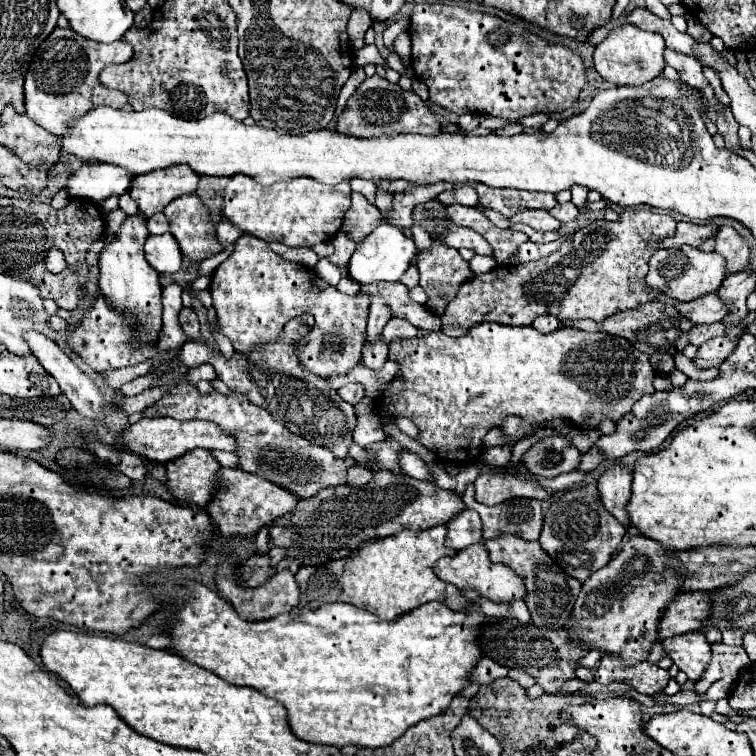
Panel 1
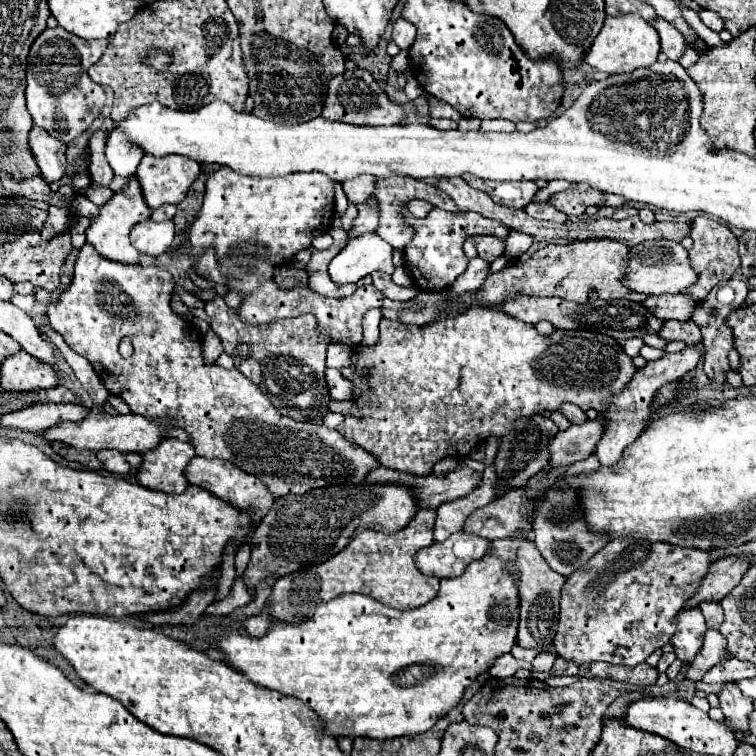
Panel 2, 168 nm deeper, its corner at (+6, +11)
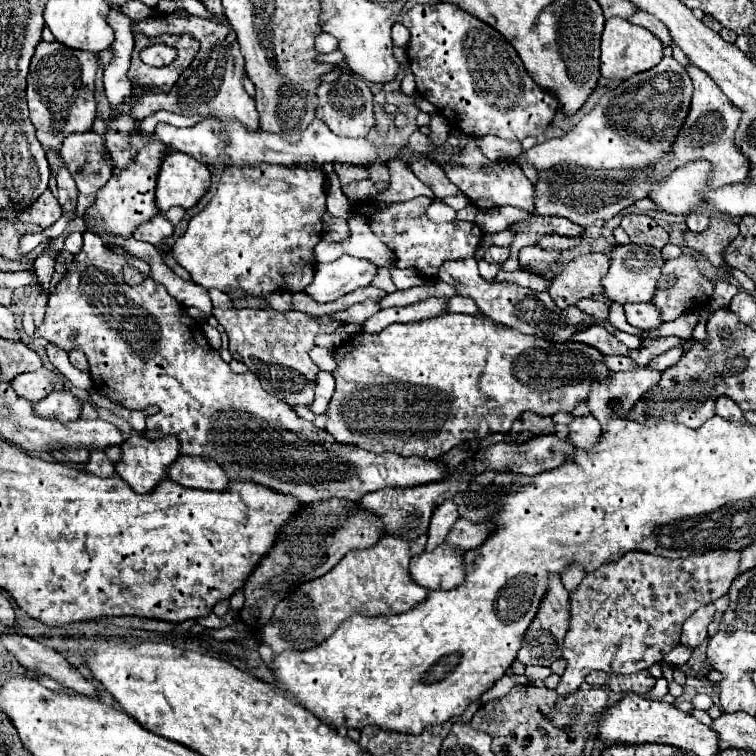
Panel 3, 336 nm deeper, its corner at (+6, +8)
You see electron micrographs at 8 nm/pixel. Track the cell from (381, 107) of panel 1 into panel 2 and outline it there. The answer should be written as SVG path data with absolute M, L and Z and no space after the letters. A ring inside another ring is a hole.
M355 67L329 81L323 117L351 125L395 125L405 121L407 111L403 109L403 105L391 101L391 97L379 87L379 83L373 79L369 71Z

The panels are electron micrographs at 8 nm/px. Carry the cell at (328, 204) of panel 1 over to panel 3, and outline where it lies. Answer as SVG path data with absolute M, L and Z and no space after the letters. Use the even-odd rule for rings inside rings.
M257 164L255 168L227 166L223 170L217 194L197 216L189 220L187 232L173 244L173 258L183 266L195 284L217 288L221 292L241 290L247 296L271 296L273 292L301 292L313 280L313 248L321 240L321 216L325 214L325 174L321 170L279 168Z

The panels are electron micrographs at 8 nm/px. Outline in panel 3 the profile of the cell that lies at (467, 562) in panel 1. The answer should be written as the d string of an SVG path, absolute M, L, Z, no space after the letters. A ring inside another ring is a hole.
M447 544L437 546L433 552L423 552L411 558L411 580L427 590L451 590L463 584L463 554L455 554Z

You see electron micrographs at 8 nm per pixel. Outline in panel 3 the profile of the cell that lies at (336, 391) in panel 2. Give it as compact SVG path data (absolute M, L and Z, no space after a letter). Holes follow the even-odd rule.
M319 372L315 378L315 398L313 398L313 404L309 406L309 410L315 414L323 414L327 410L333 390L335 390L333 376L329 372Z

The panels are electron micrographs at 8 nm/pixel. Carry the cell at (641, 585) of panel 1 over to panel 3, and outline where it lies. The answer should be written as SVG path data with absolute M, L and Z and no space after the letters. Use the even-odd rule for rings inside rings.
M711 550L679 560L669 560L647 552L627 552L619 562L605 564L597 572L589 572L579 588L571 592L571 630L567 632L563 644L567 670L561 676L557 694L569 696L571 692L577 692L585 676L593 670L607 674L635 674L661 662L665 654L679 644L685 618L691 616L699 606L715 602L729 592L735 576L739 574L739 558L739 550Z

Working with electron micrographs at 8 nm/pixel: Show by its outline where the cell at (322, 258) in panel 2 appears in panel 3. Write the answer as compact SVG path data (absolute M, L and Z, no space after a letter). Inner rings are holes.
M329 212L323 214L323 238L331 242L341 242L349 238L349 226L343 218L331 218Z

